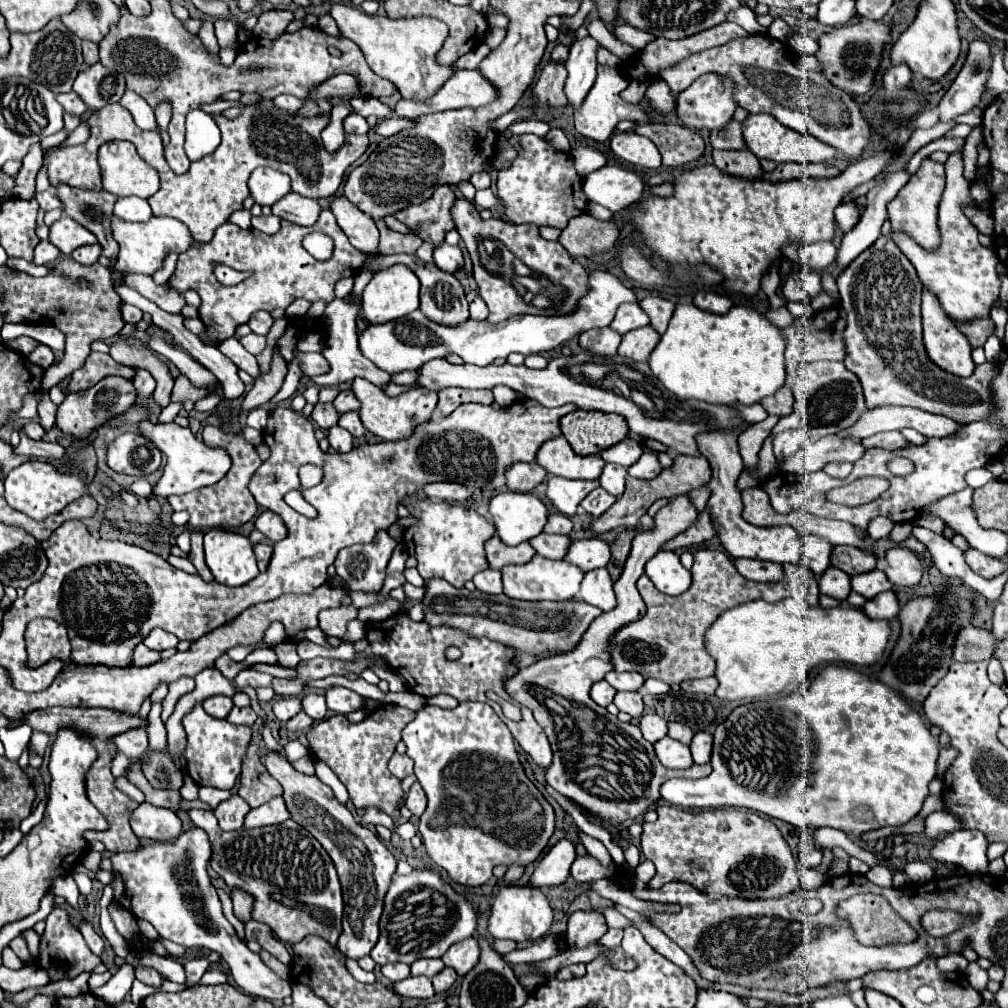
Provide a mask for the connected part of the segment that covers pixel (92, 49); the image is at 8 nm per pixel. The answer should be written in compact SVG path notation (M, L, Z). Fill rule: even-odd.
M83 41L83 59L87 65L93 65L99 61L99 45L93 41Z

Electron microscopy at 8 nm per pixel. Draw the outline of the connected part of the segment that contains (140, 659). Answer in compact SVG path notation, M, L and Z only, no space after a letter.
M139 643L139 645L135 647L135 659L133 659L133 665L135 665L135 667L151 665L151 663L155 663L155 661L159 661L159 659L161 659L159 651L147 649L143 643Z

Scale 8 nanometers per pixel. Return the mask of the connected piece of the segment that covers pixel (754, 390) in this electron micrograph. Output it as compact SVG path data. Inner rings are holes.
M699 291L693 303L699 309L695 305L675 307L667 331L649 357L653 375L671 393L715 405L753 405L785 383L787 343L777 325L755 309L733 307L733 301L721 291Z

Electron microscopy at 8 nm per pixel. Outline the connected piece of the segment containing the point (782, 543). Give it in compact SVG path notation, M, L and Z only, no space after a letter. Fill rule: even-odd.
M719 429L719 433L699 433L697 445L701 455L711 465L709 489L713 491L713 495L707 503L707 509L713 515L719 539L725 551L729 553L729 557L733 559L747 557L747 559L761 559L761 561L773 561L773 563L797 563L803 547L801 547L801 537L797 535L793 527L755 527L741 517L741 495L735 483L745 465L739 455L735 429L727 429L727 433L723 433L723 429Z

